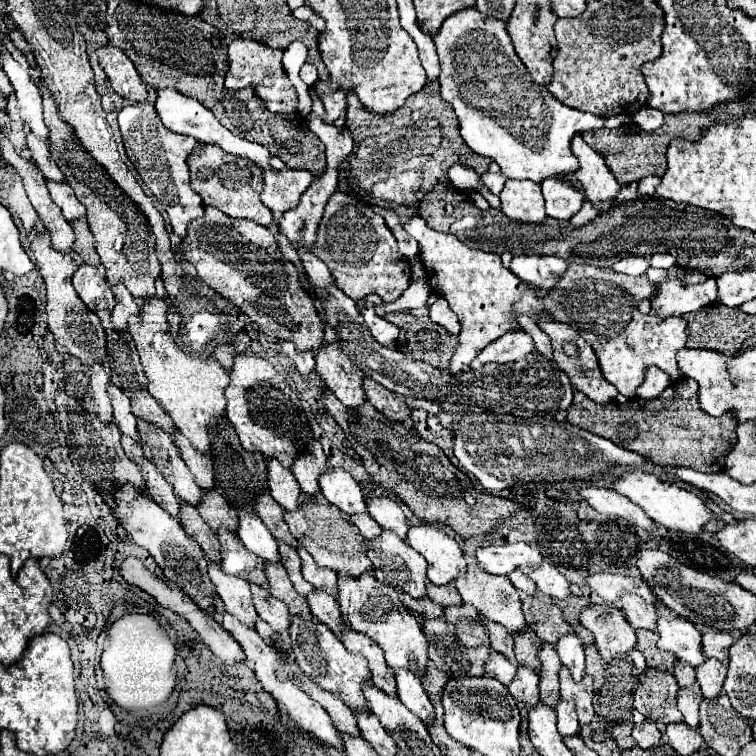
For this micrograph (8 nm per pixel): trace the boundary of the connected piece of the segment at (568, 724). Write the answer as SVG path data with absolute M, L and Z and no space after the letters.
M561 699L555 707L557 711L557 731L565 737L565 735L577 735L579 733L579 721L575 715L575 707L573 703L567 703L565 699Z

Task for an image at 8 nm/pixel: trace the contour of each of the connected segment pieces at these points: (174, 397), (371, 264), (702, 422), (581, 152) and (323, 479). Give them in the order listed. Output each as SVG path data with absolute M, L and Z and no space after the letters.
M147 297L141 301L139 315L129 319L129 333L141 355L141 365L147 375L149 393L165 407L175 427L191 441L199 451L207 451L211 445L209 429L225 413L225 387L229 373L217 363L215 357L195 357L179 351L177 339L171 335L167 309L169 305L159 297Z
M341 191L333 193L325 207L323 219L317 227L313 255L329 267L335 285L353 301L365 299L371 293L377 293L383 301L397 301L411 283L409 263L399 255L395 237L387 231L383 217Z
M677 379L651 401L635 397L625 405L601 405L575 391L573 403L567 409L567 421L605 437L623 449L631 449L633 453L639 453L661 467L689 467L701 473L723 471L725 457L735 445L737 429L733 415L711 417L701 411L697 405L697 383L693 379Z
M580 133L573 137L571 150L581 163L581 169L573 175L573 179L581 183L587 201L591 201L591 205L599 211L599 215L605 215L613 207L613 201L617 199L621 185L607 169L603 157L591 147L587 147Z
M327 469L319 475L321 493L327 497L329 503L337 505L345 513L365 513L365 497L351 477L347 469Z

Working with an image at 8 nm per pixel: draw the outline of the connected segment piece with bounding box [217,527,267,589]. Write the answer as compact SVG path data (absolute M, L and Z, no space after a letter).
M219 527L217 531L219 543L221 543L221 567L223 571L243 577L249 583L259 583L267 589L267 577L263 575L263 561L249 553L239 537L231 533L227 527Z

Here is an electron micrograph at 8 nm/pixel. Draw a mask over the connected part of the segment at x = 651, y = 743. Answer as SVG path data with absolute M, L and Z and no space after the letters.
M643 721L641 725L635 725L633 727L633 733L631 733L637 741L639 747L643 749L649 749L649 747L655 747L661 739L661 733L657 729L657 725L653 721Z

